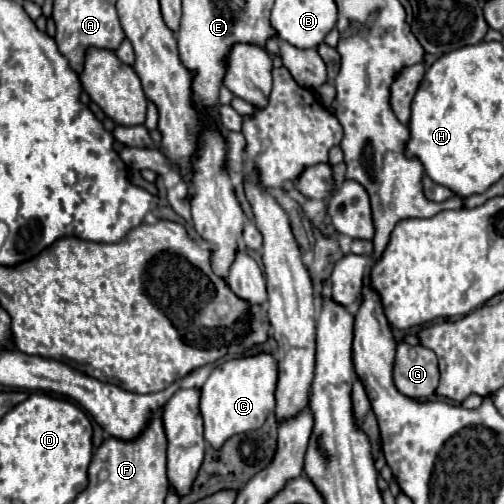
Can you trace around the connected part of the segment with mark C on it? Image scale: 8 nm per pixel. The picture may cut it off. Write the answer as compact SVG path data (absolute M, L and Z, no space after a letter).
M268 352L234 358L218 364L202 386L200 412L204 418L204 438L210 446L220 448L232 434L256 430L274 410L274 388L278 380L276 360Z

